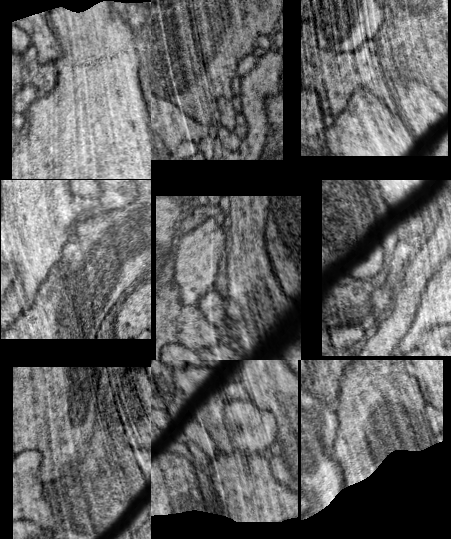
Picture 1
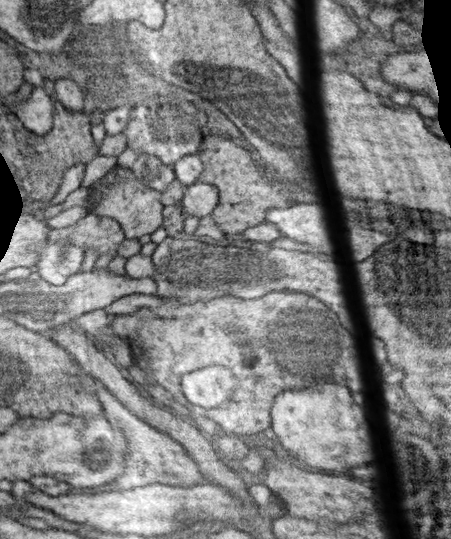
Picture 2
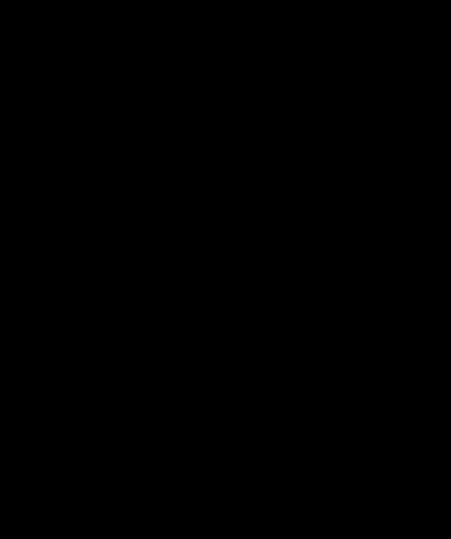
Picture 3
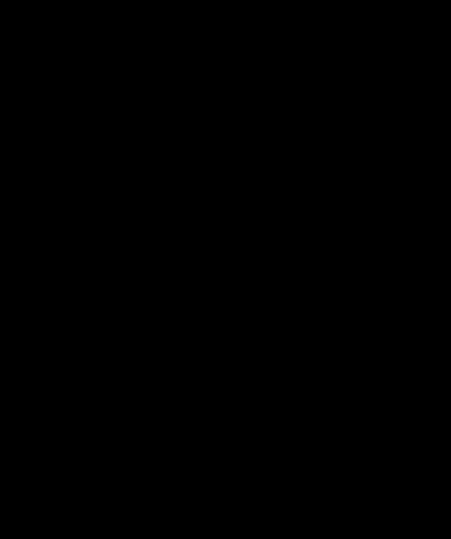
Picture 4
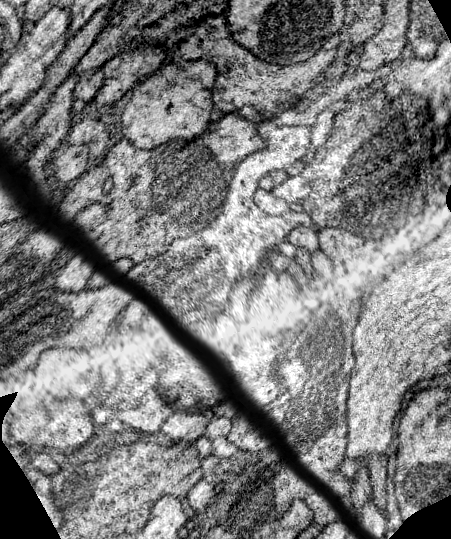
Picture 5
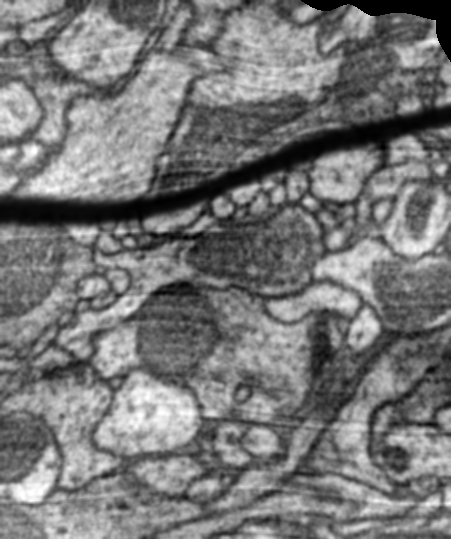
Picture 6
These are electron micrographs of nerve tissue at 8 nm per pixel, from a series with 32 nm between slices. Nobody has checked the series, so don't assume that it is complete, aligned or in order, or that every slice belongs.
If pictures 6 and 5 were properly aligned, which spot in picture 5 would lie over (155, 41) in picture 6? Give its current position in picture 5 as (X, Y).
(388, 463)

